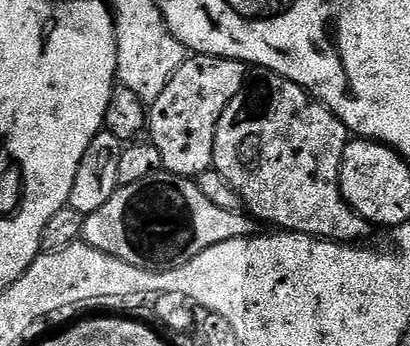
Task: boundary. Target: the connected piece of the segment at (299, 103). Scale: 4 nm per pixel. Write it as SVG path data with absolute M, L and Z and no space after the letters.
M272 71L252 92L247 92L248 100L244 104L240 104L239 98L232 99L230 105L222 113L220 124L216 130L216 161L214 164L215 170L219 171L224 179L236 193L240 196L245 204L249 203L251 214L253 216L265 219L268 223L273 223L273 228L283 229L284 231L295 231L301 235L314 235L322 239L334 239L337 241L360 241L364 234L370 228L369 220L362 218L348 204L344 197L344 192L340 190L340 170L344 164L344 154L350 142L350 128L343 118L335 110L332 111L328 107L323 107L316 99L311 99L308 96L308 91L300 83L295 83L292 79L287 79L284 75L279 75L278 72Z

